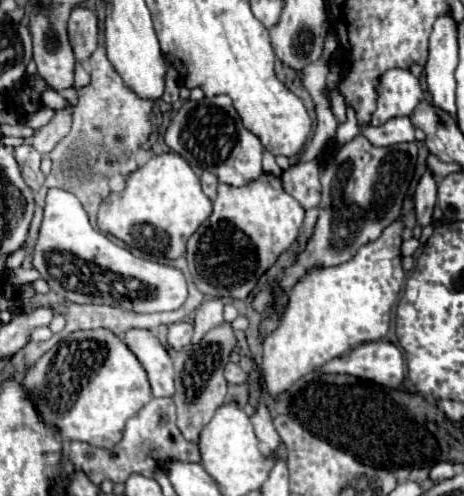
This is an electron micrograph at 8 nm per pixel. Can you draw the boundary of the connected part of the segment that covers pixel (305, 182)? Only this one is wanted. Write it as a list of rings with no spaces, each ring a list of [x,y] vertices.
[[[318,158],[306,164],[290,166],[282,174],[282,184],[292,198],[296,198],[302,206],[308,206],[308,200],[316,200],[316,184],[320,184]]]

